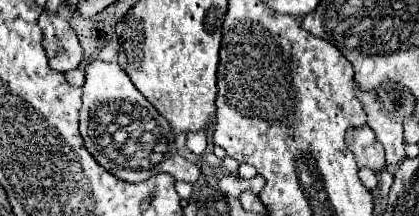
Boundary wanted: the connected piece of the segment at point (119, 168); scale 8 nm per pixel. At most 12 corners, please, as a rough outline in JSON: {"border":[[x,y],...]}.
{"border":[[118,63],[86,67],[80,133],[122,181],[194,183],[170,123]]}

